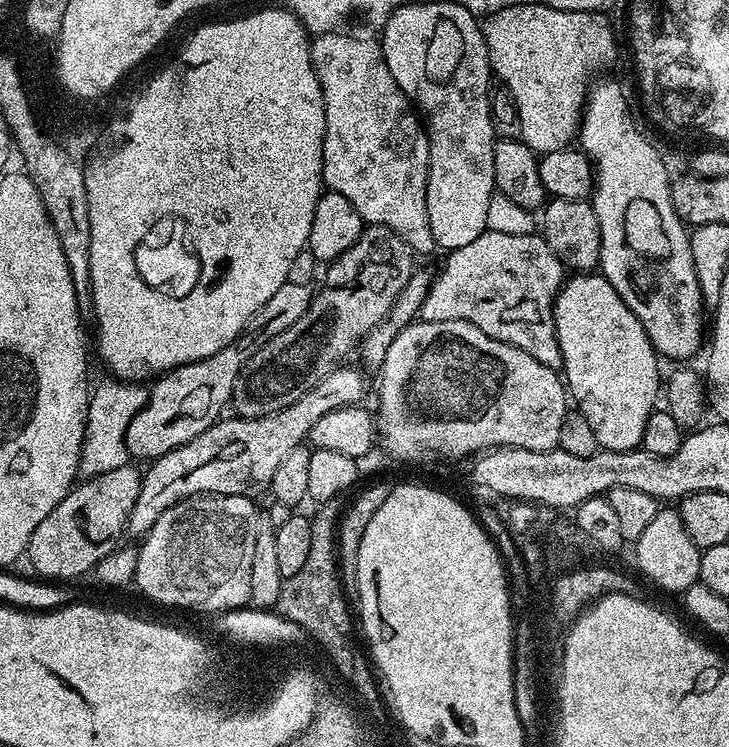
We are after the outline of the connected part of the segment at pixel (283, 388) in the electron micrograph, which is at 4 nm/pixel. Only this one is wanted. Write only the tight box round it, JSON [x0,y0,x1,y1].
[230,224,414,418]

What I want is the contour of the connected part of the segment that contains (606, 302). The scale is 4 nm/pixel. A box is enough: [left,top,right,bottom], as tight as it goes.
[552,274,662,452]

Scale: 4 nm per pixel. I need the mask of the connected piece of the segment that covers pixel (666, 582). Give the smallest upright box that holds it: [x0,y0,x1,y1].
[634,506,701,594]

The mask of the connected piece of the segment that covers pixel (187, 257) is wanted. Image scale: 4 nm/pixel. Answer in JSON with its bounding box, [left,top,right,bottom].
[132,212,204,302]

